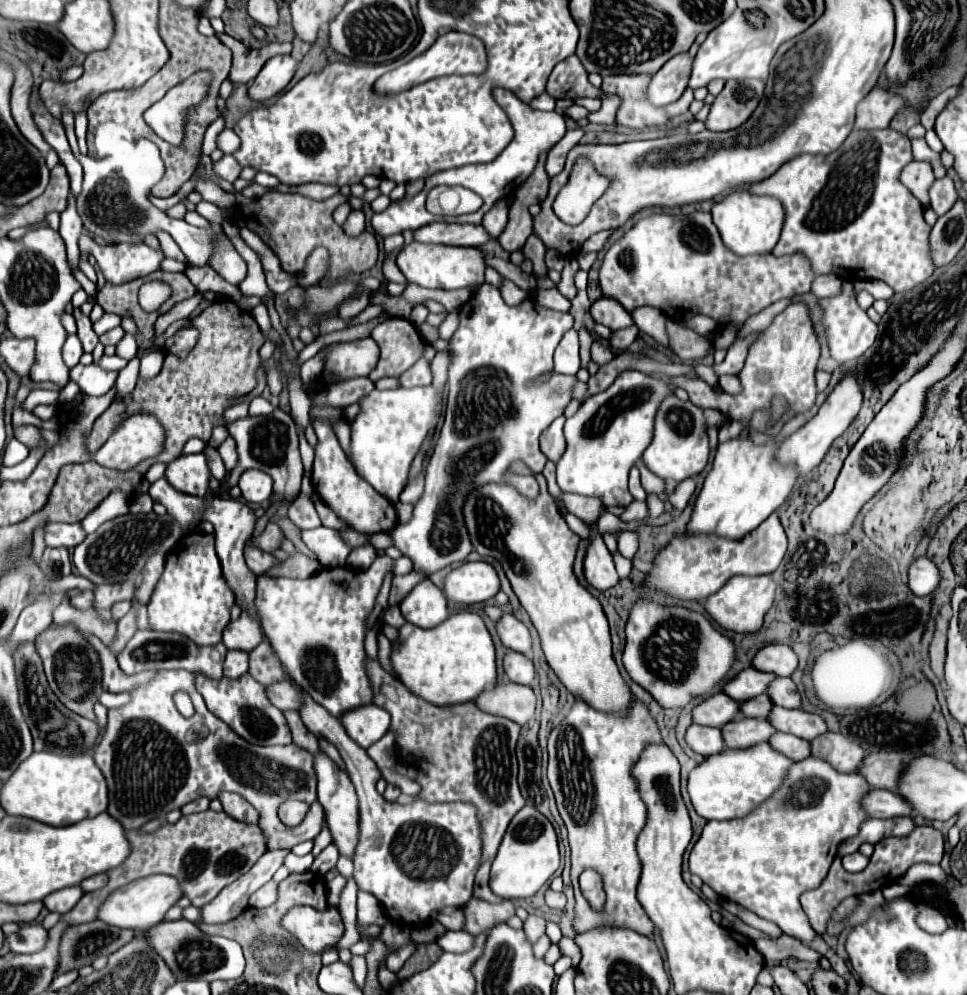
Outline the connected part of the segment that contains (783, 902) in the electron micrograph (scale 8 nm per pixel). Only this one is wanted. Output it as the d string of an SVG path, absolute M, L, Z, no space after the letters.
M818 758L794 762L780 788L750 814L736 820L710 820L704 826L700 840L690 852L690 872L700 876L702 882L722 898L728 898L756 912L760 918L778 924L784 934L798 940L814 940L816 932L800 906L800 894L822 884L836 856L838 844L858 834L860 822L868 818L860 806L860 800L868 790L870 786L862 776L836 772L830 764Z

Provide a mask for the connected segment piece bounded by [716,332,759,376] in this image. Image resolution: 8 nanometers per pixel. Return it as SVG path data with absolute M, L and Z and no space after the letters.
M753 332L745 338L738 338L735 340L730 348L727 350L726 362L716 366L716 374L738 374L744 366L748 350L752 343L758 338L759 332Z

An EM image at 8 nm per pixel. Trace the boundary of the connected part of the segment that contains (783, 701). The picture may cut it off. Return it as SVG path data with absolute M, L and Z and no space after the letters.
M774 678L768 686L768 696L772 704L782 708L800 708L800 694L790 678Z

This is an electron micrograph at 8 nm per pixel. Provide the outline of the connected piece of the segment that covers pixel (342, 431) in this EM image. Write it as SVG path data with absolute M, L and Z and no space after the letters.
M336 422L334 430L336 430L336 436L338 436L338 440L340 440L346 456L350 458L350 452L348 452L350 450L350 426L346 422Z

